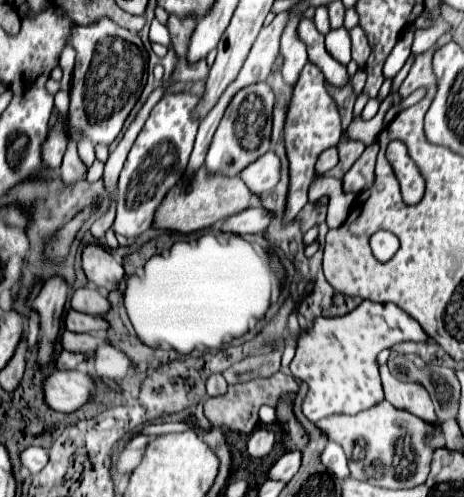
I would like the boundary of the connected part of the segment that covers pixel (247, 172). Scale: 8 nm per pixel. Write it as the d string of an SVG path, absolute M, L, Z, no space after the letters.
M267 151L259 159L255 159L255 163L249 163L239 173L239 177L249 187L251 193L257 195L269 193L279 181L279 157L273 151Z

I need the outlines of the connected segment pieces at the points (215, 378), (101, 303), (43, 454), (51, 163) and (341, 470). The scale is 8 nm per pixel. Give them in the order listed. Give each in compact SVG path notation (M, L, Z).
M209 375L207 377L207 395L209 397L217 397L217 395L223 395L225 391L227 391L227 383L225 383L225 379L223 379L223 375Z
M75 289L73 297L71 297L71 307L75 311L81 313L89 313L89 315L101 315L109 309L109 301L99 295L95 289Z
M27 447L25 451L21 451L19 455L21 465L29 469L31 475L37 475L49 461L49 453L43 447Z
M55 129L47 135L43 147L41 147L41 161L49 169L57 169L61 165L63 153L67 147L67 137L63 135L63 129Z
M327 443L325 451L321 453L321 463L339 479L349 477L349 467L343 449L337 443Z

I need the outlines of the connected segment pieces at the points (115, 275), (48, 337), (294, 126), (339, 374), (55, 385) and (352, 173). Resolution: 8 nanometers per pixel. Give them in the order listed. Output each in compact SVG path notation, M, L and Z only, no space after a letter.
M87 245L83 249L83 271L93 285L105 291L119 289L119 281L125 277L121 263L117 263L101 245Z
M49 277L33 303L33 309L39 313L43 337L39 339L39 365L53 363L53 343L57 341L65 303L67 303L69 285L63 277Z
M307 63L293 85L289 109L285 115L283 125L283 137L285 137L285 151L289 159L289 191L287 191L287 203L285 203L285 215L283 223L289 223L297 217L297 213L307 203L307 189L315 175L315 161L319 153L323 153L329 147L335 147L341 139L341 119L339 109L333 97L325 89L325 75L321 71L315 71L313 63Z
M363 301L355 311L343 317L319 317L313 325L297 337L295 359L291 373L309 385L307 399L301 405L309 421L319 421L335 413L355 415L363 409L383 401L383 387L379 374L377 355L399 341L425 341L421 325L391 303Z
M53 371L43 381L43 401L61 413L73 413L89 401L91 377L83 371Z
M369 145L363 155L353 163L353 167L343 177L343 191L345 193L361 193L363 187L371 185L375 179L375 157L377 157L379 145Z

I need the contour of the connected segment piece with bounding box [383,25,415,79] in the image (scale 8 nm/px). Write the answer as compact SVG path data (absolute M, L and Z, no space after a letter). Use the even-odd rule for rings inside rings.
M415 25L407 27L407 29L401 33L397 45L393 47L391 55L387 57L387 61L385 61L385 65L383 65L383 77L385 77L385 79L393 79L393 77L401 71L401 67L405 65L405 61L407 61L407 57L409 57L409 53L411 53L413 33L415 33Z

